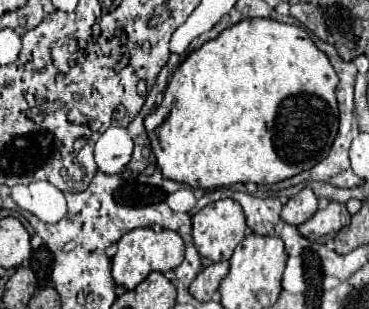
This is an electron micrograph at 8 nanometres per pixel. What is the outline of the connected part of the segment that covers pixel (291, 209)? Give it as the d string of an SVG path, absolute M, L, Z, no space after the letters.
M304 187L298 191L282 209L280 217L290 225L302 225L310 215L314 215L318 209L318 199L310 187Z

